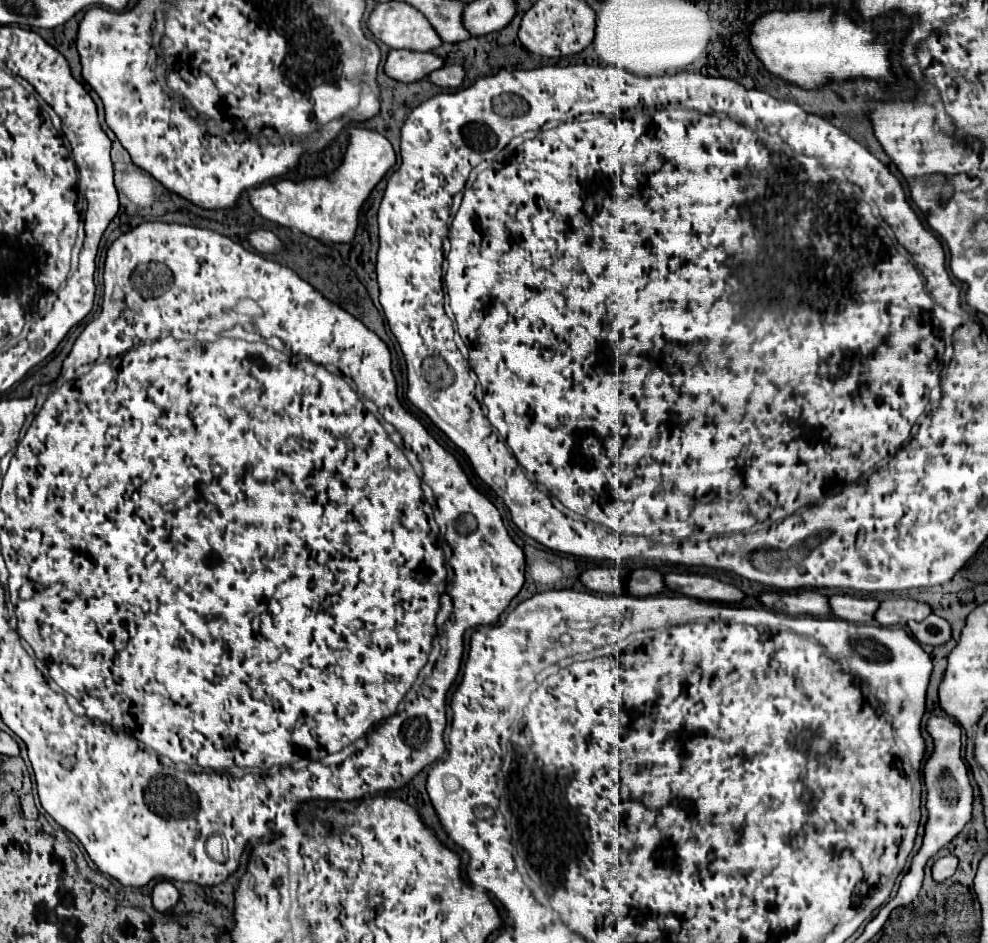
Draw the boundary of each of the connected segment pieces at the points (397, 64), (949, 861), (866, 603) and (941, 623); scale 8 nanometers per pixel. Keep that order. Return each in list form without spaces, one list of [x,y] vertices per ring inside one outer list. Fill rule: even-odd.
[[[390,50],[384,72],[398,82],[418,82],[426,78],[432,70],[444,66],[442,58],[432,52],[414,52],[414,50]]]
[[[948,854],[948,856],[942,856],[934,862],[932,866],[932,878],[936,882],[944,882],[944,880],[950,880],[954,876],[958,868],[958,858],[954,854]]]
[[[848,594],[830,596],[828,604],[830,604],[832,616],[846,622],[856,622],[856,624],[872,624],[874,612],[878,608],[878,602],[872,598],[854,598]]]
[[[930,614],[926,620],[922,622],[908,622],[914,638],[920,644],[932,644],[932,646],[940,646],[946,644],[950,640],[950,624],[946,620],[942,620],[936,614]]]

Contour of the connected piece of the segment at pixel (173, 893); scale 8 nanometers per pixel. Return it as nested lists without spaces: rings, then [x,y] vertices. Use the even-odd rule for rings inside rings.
[[[168,880],[158,882],[158,884],[154,886],[154,890],[152,890],[152,902],[154,902],[154,908],[160,910],[160,912],[166,912],[168,908],[172,908],[172,906],[178,902],[178,898],[180,898],[178,890],[176,890],[174,884],[168,882]]]

